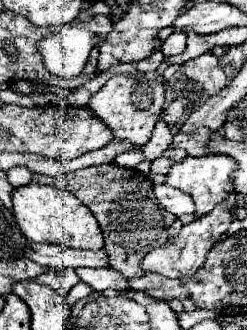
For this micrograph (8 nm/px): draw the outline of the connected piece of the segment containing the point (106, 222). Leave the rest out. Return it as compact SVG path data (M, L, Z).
M115 163L87 167L59 175L35 175L33 183L41 185L53 185L63 191L71 191L85 203L93 215L99 221L99 227L103 231L105 239L105 251L109 257L109 267L121 271L123 277L139 277L143 273L141 261L143 257L153 251L153 247L163 247L169 239L169 227L177 219L173 213L161 209L153 197L153 183L147 175L135 171L135 169L123 169Z

